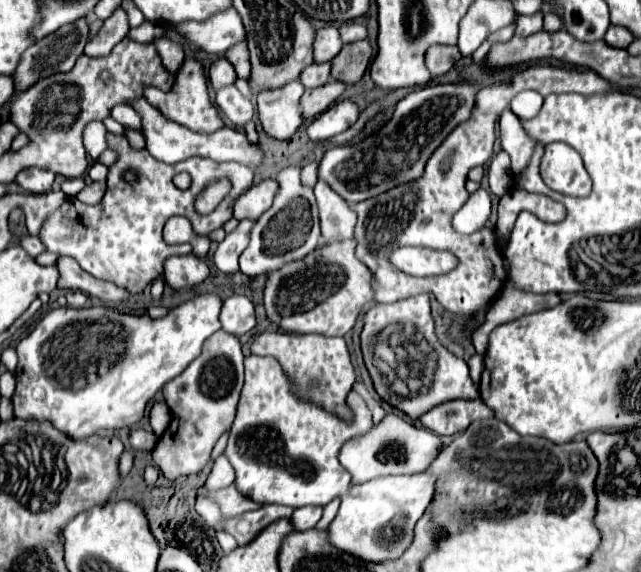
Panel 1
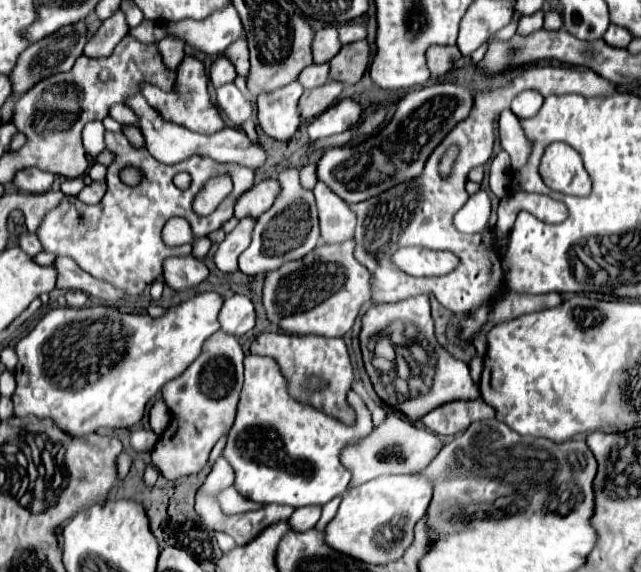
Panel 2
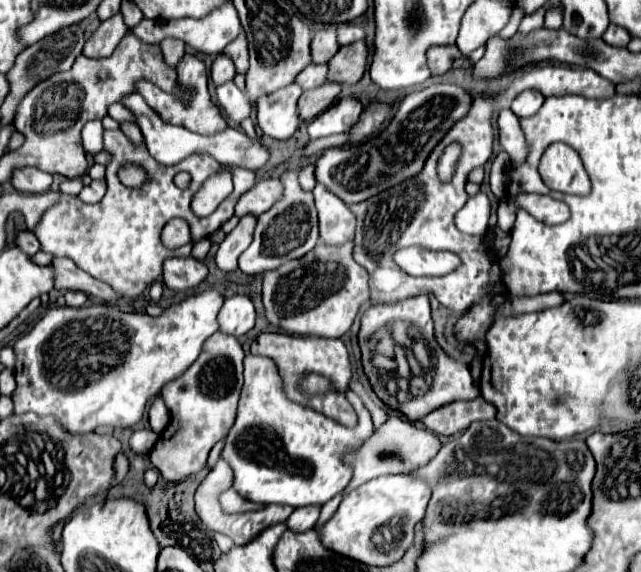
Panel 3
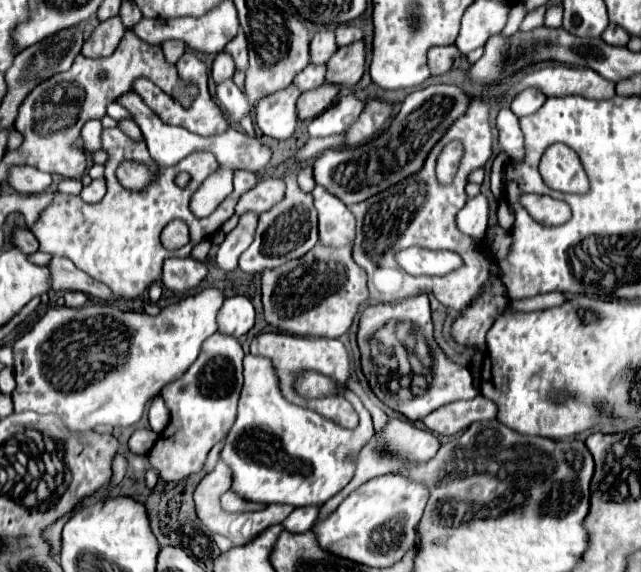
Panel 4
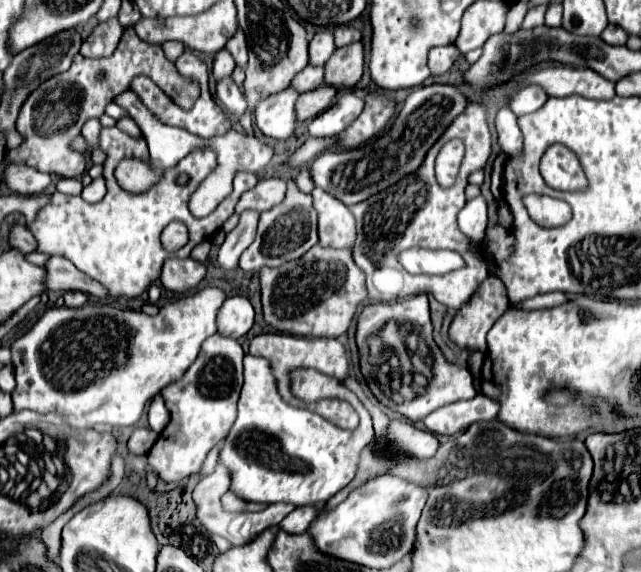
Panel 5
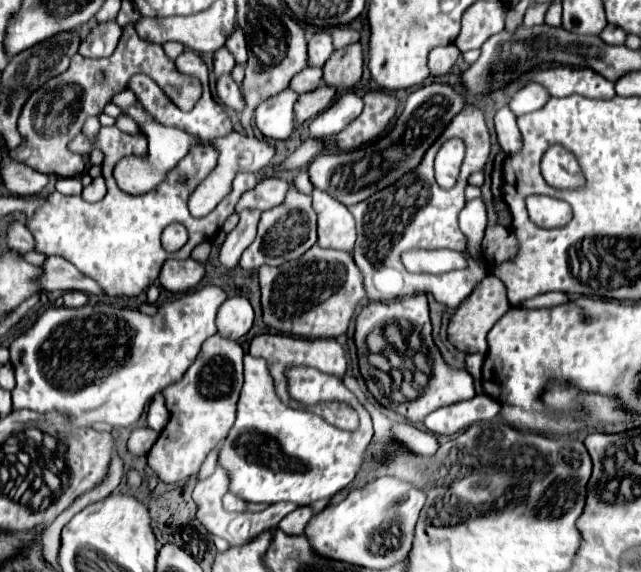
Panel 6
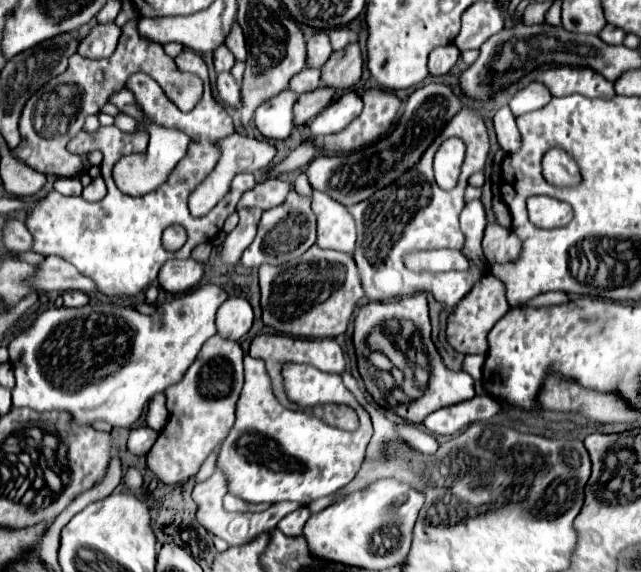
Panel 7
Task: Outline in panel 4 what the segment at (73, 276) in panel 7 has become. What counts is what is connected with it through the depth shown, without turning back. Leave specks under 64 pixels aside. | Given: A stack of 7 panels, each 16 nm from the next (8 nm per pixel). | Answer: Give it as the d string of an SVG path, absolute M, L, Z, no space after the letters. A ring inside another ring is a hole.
M52 256L48 262L50 270L50 288L52 290L80 290L84 294L96 296L100 300L112 300L112 292L104 288L104 284L92 280L88 274L80 272L72 262L60 256Z

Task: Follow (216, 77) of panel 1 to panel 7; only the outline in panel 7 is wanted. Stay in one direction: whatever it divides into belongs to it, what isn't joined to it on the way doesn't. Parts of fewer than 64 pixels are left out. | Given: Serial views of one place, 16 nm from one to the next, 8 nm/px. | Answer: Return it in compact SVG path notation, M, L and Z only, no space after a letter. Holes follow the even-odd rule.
M226 44L218 46L214 50L214 68L216 68L216 72L228 72L228 70L232 70L232 66L234 66L234 56L228 50L228 46Z

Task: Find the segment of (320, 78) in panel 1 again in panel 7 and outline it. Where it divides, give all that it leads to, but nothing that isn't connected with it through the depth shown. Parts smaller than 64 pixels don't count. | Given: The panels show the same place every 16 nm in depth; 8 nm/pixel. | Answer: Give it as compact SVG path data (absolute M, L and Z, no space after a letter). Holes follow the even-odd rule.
M304 68L290 80L290 90L296 94L304 94L310 90L316 90L320 86L320 70L316 68Z

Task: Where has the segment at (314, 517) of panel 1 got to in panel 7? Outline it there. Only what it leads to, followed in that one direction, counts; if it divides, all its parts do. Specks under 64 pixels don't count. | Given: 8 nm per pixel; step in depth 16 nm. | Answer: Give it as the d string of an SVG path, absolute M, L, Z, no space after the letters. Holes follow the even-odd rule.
M304 506L296 512L290 512L288 516L284 516L280 522L278 522L278 530L284 532L286 536L300 536L302 534L302 528L304 528L304 522L310 518L310 510Z

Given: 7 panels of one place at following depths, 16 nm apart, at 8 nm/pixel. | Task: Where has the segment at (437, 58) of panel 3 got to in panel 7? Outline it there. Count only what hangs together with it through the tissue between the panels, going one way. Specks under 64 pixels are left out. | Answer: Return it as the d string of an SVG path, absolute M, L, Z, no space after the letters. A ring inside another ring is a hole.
M454 44L432 50L430 58L428 58L430 76L444 76L456 64L458 56L460 56L460 50Z

